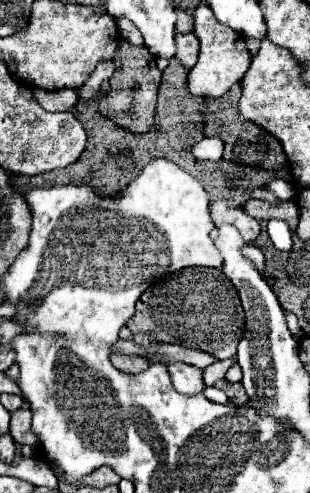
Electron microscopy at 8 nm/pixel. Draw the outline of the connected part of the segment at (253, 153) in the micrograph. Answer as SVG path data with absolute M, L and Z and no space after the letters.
M235 84L223 98L211 98L203 104L203 116L205 116L205 136L217 136L225 144L223 158L231 162L245 162L249 166L261 166L265 170L277 170L285 164L285 152L275 136L265 132L261 126L253 126L253 122L247 122L239 110L237 102L241 96L241 86Z

